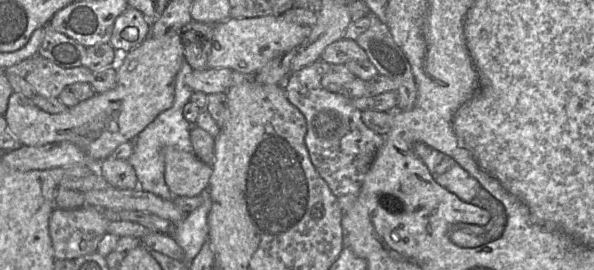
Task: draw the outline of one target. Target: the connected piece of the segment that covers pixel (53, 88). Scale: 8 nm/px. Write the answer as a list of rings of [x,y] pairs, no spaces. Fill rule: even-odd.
[[[34,56],[33,70],[25,77],[37,95],[45,98],[57,98],[68,85],[85,82],[90,83],[93,72],[81,65],[73,68],[62,68],[48,59]]]

